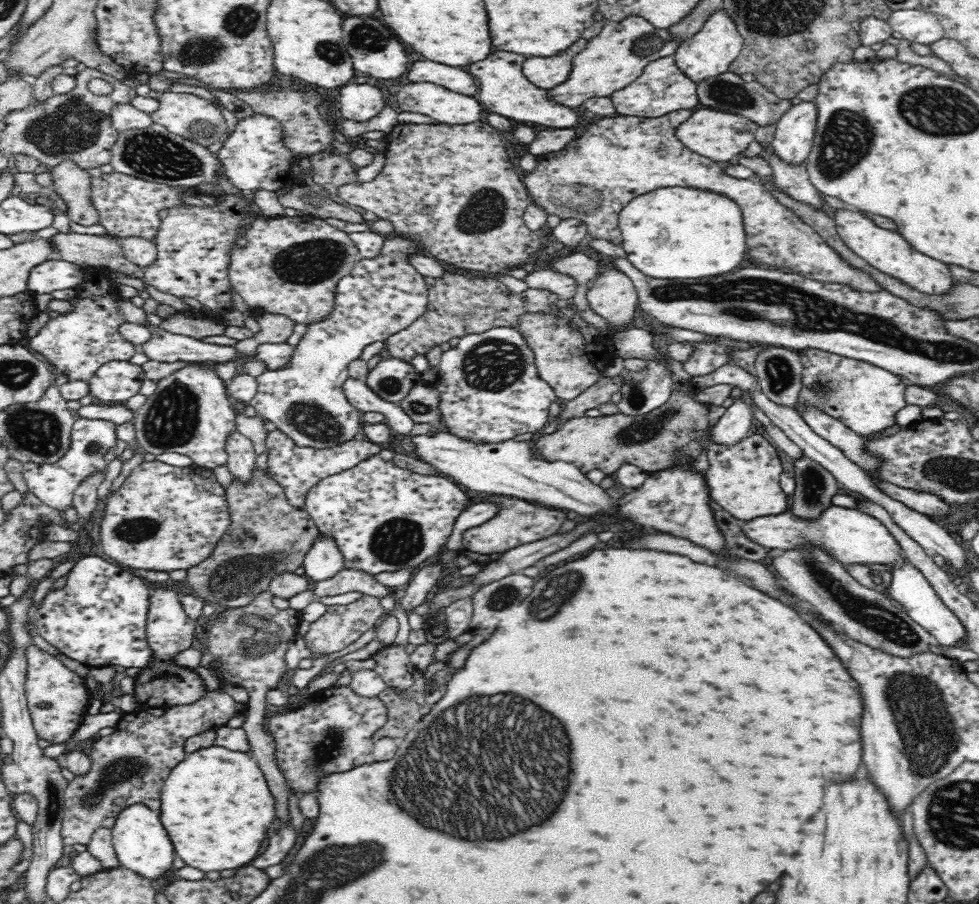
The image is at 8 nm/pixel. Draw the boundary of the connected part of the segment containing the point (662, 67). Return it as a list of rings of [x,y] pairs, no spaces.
[[[673,56],[648,63],[636,80],[624,88],[612,92],[610,97],[616,107],[617,115],[640,116],[653,120],[668,115],[668,112],[672,112],[672,110],[680,110],[680,108],[690,110],[690,108],[698,106],[699,102],[697,84],[676,66]]]

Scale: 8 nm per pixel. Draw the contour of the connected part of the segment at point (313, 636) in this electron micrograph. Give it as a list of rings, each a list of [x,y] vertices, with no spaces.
[[[364,595],[353,604],[333,605],[327,608],[324,616],[310,623],[309,630],[305,634],[305,643],[312,654],[332,654],[338,652],[352,642],[356,642],[366,630],[376,627],[387,614],[380,605],[380,599],[372,595]]]

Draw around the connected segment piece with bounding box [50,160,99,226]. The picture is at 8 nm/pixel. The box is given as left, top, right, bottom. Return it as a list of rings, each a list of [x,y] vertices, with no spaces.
[[[65,160],[51,170],[54,190],[67,204],[70,221],[92,226],[97,224],[99,214],[91,205],[91,177],[76,163]]]

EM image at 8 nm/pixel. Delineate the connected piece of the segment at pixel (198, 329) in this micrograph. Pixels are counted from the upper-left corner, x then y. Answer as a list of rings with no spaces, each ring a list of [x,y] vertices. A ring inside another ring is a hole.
[[[177,312],[168,319],[163,320],[161,328],[172,334],[190,336],[194,339],[202,339],[205,336],[222,336],[226,326],[218,324],[214,320],[203,319],[194,315]]]

